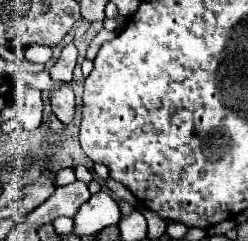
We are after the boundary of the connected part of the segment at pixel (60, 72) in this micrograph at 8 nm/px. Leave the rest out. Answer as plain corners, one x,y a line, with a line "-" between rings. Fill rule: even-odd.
67,44
67,46
63,48
59,60
57,60
55,66
51,68
51,78
53,78
53,80
71,82
75,62
77,62
77,48
75,48
75,44

